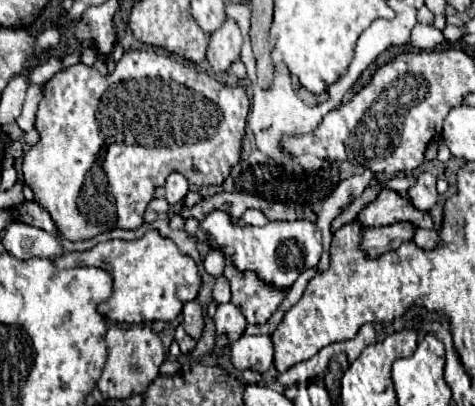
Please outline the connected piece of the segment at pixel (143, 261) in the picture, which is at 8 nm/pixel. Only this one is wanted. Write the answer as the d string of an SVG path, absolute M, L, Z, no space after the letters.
M148 230L138 240L108 240L96 244L92 250L78 254L80 266L98 266L114 280L114 290L108 300L98 304L98 314L112 322L154 322L174 320L188 300L194 300L200 288L198 268L192 258L182 256L176 244L162 238L156 230Z

